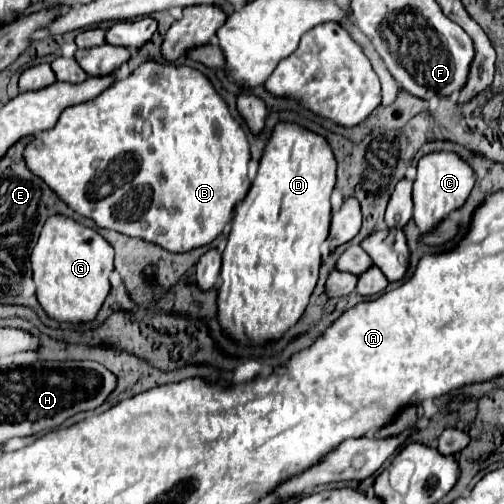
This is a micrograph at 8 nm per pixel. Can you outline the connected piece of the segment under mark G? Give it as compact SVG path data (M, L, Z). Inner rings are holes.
M53 216L45 222L41 236L31 250L31 268L37 286L37 302L45 314L55 322L85 324L97 318L109 294L113 248L95 230L65 216Z

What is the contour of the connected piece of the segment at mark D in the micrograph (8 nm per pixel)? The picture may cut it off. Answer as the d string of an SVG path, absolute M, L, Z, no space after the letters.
M277 124L275 126L275 132L271 134L271 140L263 152L263 158L261 158L261 164L259 164L259 172L257 172L257 178L249 190L249 194L245 196L243 202L237 204L235 208L235 216L233 216L233 222L231 222L231 232L229 232L229 238L227 238L227 246L223 250L223 266L221 266L221 286L219 286L219 296L217 296L217 320L219 320L219 326L221 326L221 332L235 340L237 344L241 346L263 346L267 342L273 342L273 340L279 340L291 326L297 324L297 320L303 316L307 304L309 304L309 296L317 284L317 274L319 274L319 264L321 264L321 244L325 242L327 234L329 234L329 220L331 220L331 204L329 204L329 198L331 198L331 192L333 192L333 186L335 186L335 170L337 170L337 162L335 162L335 156L331 152L331 148L327 146L327 140L313 134L313 132L307 132L295 124Z

